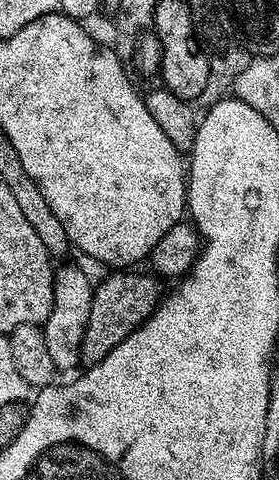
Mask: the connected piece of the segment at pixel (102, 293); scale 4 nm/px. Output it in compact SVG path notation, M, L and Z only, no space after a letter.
M115 270L103 281L94 285L95 293L89 310L89 322L85 326L85 338L81 342L81 354L79 363L83 366L90 366L101 362L109 350L113 350L133 330L140 326L155 313L159 307L161 291L159 292L160 281L154 275L134 276L131 270Z

